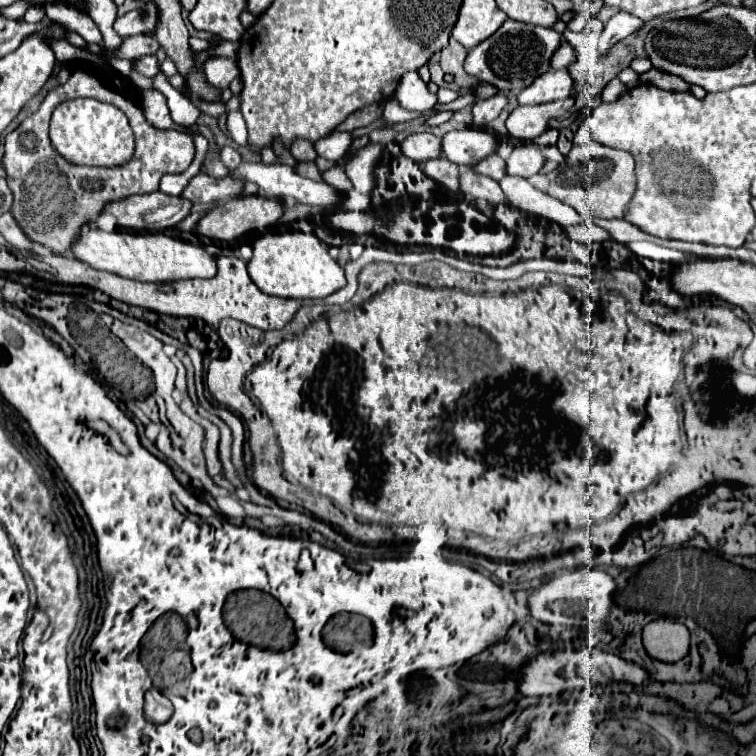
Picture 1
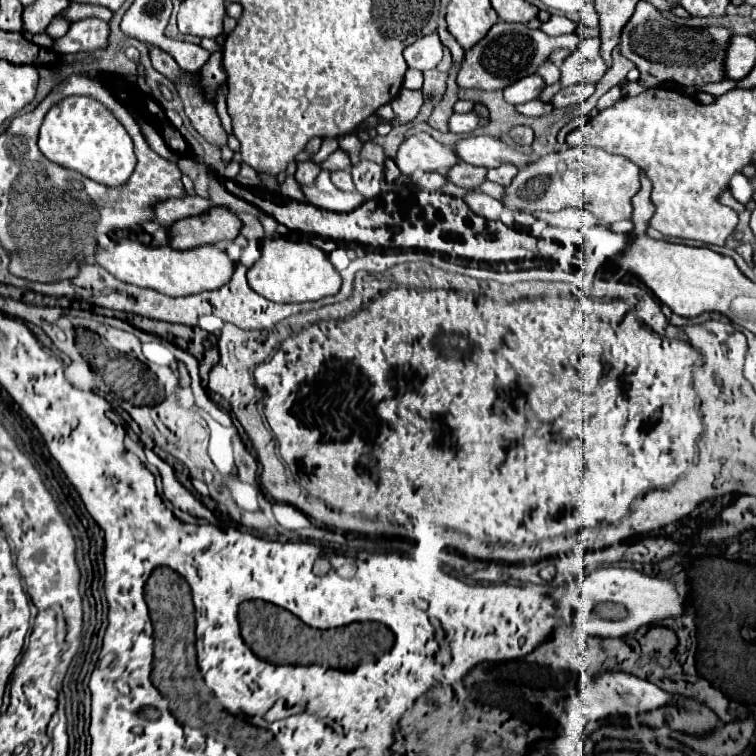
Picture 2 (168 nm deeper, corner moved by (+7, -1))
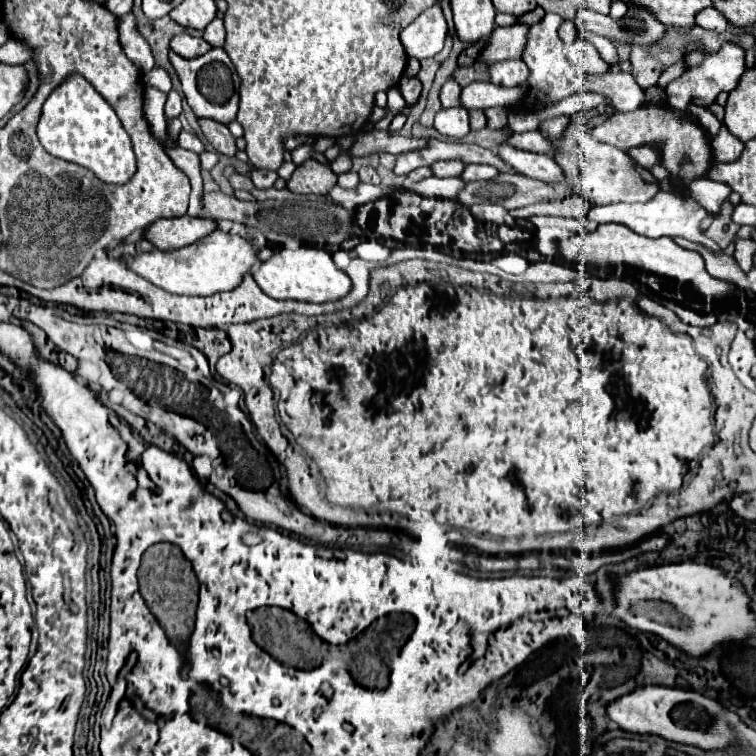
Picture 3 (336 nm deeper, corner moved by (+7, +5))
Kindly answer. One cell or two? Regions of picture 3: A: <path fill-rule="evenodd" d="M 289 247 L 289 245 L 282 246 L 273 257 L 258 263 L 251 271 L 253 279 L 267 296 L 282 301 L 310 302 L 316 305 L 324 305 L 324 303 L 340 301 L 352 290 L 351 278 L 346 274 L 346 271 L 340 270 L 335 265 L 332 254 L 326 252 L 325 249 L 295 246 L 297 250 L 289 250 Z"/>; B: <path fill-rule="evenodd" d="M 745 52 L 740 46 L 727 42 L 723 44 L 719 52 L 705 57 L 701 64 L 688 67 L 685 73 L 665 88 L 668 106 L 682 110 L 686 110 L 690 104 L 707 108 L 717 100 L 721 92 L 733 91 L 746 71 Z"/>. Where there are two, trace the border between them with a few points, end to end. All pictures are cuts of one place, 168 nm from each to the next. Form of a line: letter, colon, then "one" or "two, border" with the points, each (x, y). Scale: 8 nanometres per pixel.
A: one
B: one

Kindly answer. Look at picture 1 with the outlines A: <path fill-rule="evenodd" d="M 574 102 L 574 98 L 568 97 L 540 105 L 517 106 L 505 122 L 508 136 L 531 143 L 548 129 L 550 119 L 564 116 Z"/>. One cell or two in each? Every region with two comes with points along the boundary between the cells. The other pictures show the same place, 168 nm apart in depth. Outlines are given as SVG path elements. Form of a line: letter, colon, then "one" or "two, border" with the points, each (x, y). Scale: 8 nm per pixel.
A: one

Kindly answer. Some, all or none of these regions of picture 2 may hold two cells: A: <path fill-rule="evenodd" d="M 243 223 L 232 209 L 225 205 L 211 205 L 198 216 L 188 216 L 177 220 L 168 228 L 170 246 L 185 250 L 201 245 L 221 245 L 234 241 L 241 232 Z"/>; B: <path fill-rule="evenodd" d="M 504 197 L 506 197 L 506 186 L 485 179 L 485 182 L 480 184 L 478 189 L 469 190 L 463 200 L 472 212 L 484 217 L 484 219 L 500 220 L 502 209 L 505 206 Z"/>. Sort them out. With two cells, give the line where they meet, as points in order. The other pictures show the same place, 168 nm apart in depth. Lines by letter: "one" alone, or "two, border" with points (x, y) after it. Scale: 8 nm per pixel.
A: one
B: two, border (478, 189), (490, 195), (502, 201)

